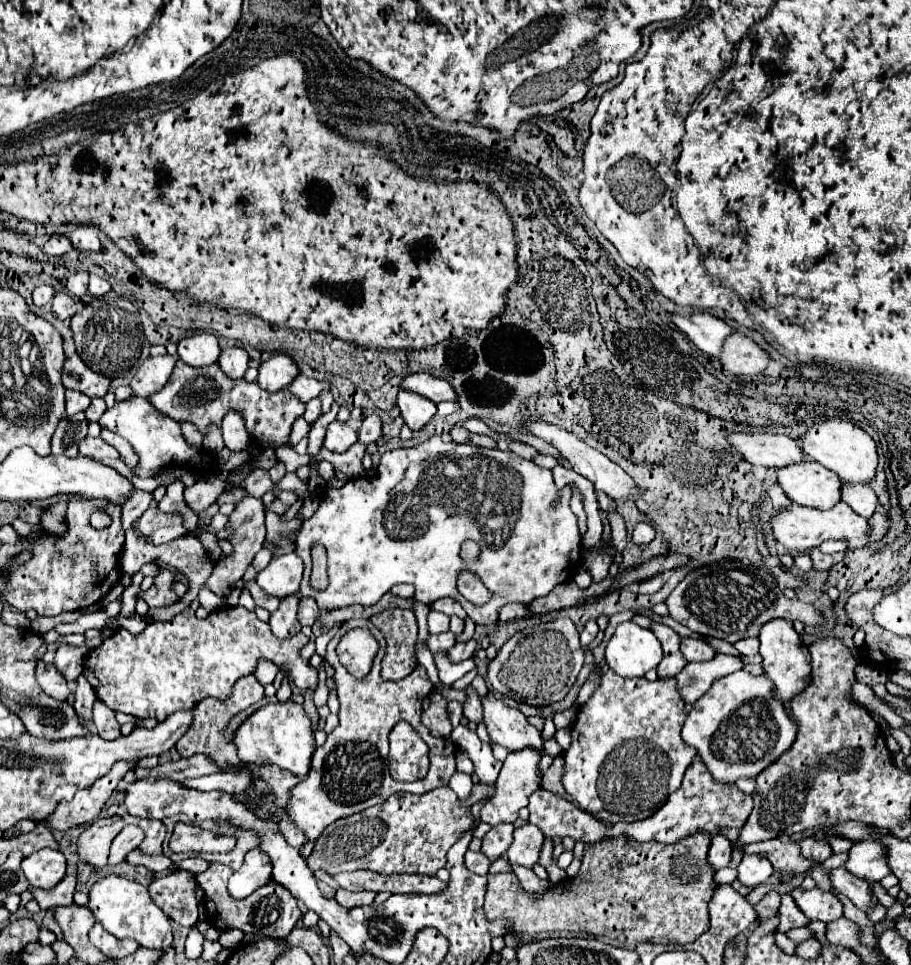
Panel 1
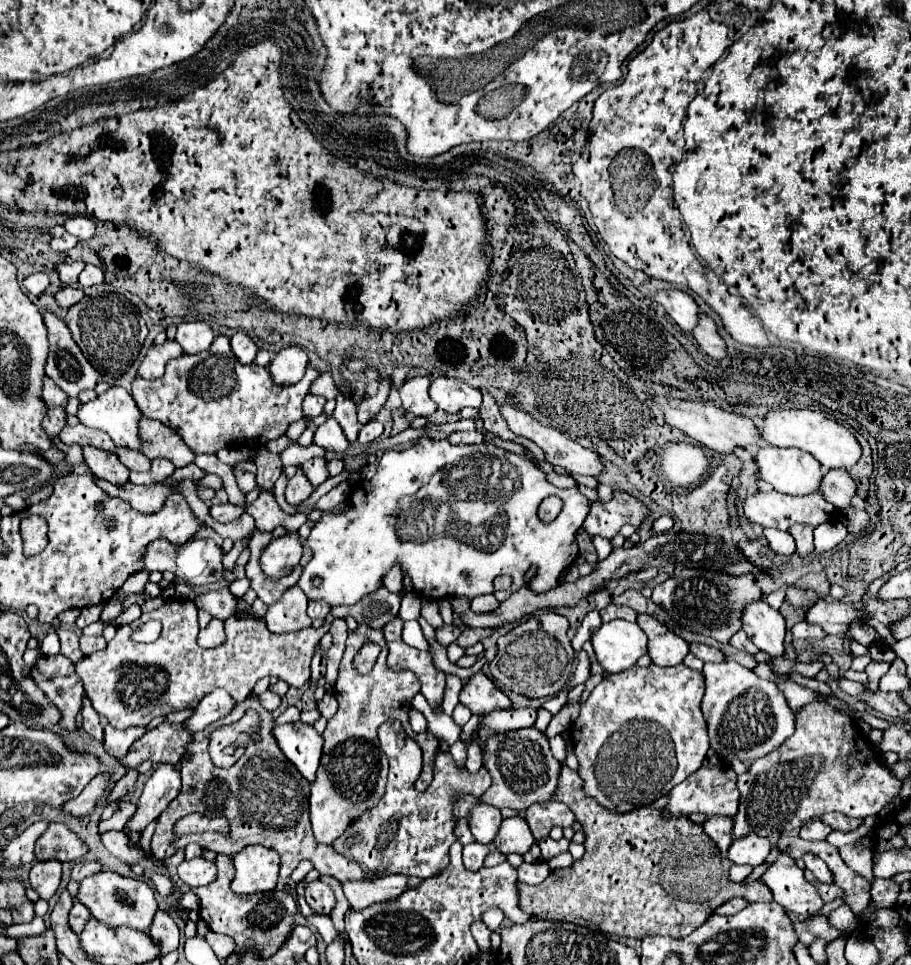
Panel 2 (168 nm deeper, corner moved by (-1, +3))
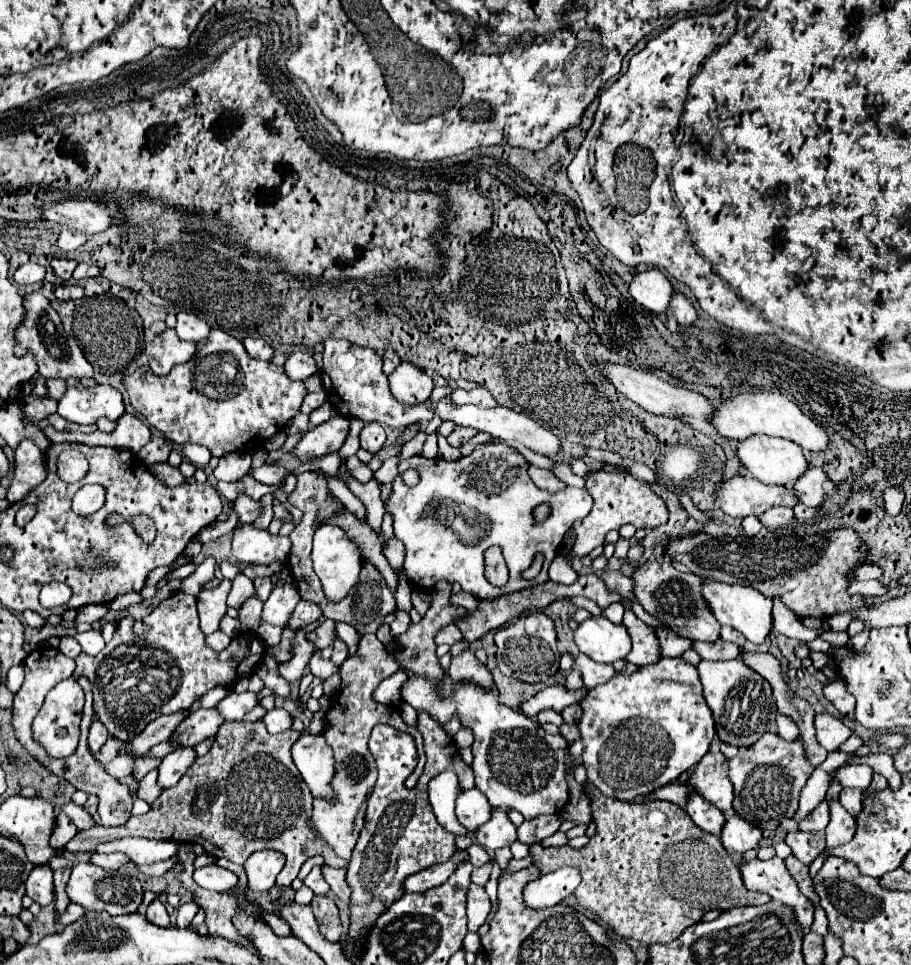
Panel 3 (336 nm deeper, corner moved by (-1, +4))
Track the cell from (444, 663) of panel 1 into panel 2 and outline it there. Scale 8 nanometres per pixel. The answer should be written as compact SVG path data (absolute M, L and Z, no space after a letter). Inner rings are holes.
M411 620L411 622L405 622L405 628L403 628L403 640L407 640L407 644L415 646L417 650L431 650L431 644L427 642L427 638L423 636L421 632L421 626L417 620Z

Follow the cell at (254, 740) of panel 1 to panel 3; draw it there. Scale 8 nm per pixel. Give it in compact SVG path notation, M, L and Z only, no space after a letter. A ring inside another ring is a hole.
M303 733L293 747L293 761L313 797L335 803L331 779L335 777L335 757L323 735Z

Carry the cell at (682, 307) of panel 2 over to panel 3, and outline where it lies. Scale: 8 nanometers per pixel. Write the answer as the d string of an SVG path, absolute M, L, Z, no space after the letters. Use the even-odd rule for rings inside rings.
M657 269L639 271L633 275L633 281L629 283L629 293L635 299L635 303L655 313L667 309L667 303L671 301L671 291L671 283Z

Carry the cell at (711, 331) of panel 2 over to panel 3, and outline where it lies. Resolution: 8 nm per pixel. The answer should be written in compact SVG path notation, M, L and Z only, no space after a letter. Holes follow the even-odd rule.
M679 291L673 293L673 297L671 297L671 301L669 301L667 313L669 313L669 315L675 315L675 317L679 319L679 325L681 325L681 327L691 327L693 321L695 321L695 317L697 317L693 305L691 305L691 303L685 299L685 295L679 293Z

